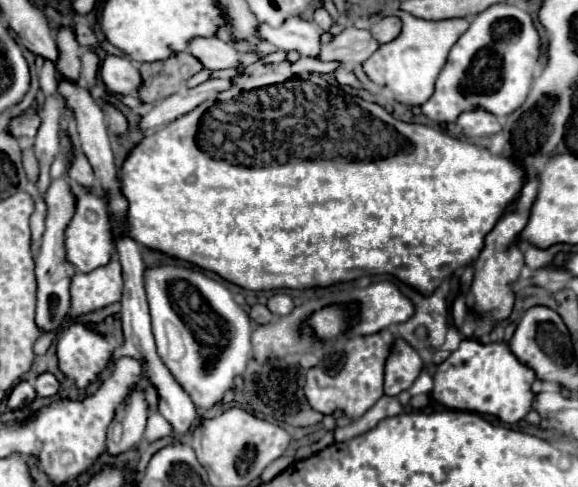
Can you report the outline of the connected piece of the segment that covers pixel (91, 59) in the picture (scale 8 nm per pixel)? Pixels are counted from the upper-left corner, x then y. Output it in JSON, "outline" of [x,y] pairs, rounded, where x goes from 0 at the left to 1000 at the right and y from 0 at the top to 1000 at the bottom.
{"outline":[[[151,105],[144,117],[140,117],[140,146],[144,146],[144,158],[151,166],[154,179],[168,175],[168,138],[171,138],[171,117],[168,109],[161,105]]]}

